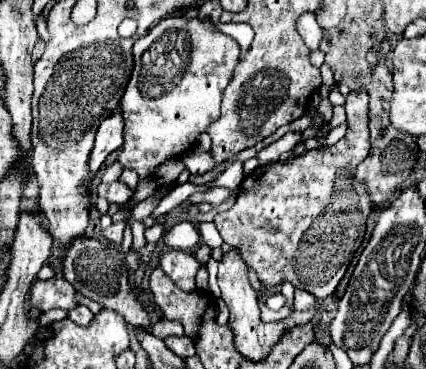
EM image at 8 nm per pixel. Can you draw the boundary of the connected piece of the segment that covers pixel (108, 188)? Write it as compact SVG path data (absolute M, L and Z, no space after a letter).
M118 180L118 182L112 182L112 184L100 184L98 186L98 196L108 198L110 202L122 206L122 204L130 202L130 198L134 196L134 190Z

